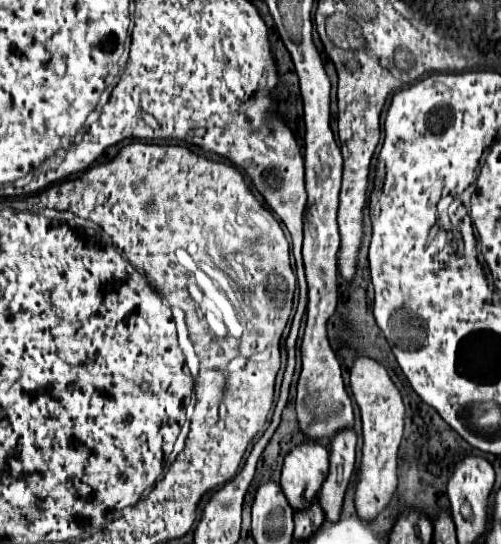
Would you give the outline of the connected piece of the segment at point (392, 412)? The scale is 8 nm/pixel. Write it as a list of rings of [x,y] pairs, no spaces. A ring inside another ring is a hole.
[[[359,357],[351,369],[351,389],[363,417],[363,459],[361,475],[355,491],[355,507],[361,521],[375,521],[377,515],[389,505],[397,487],[397,447],[403,437],[403,399],[389,379],[385,367],[369,357]]]

